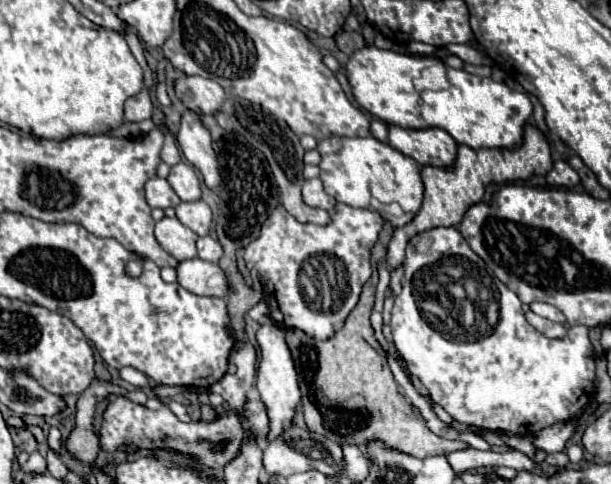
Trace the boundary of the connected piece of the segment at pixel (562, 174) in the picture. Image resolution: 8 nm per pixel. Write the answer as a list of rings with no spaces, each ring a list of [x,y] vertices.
[[[556,160],[552,170],[546,174],[546,182],[550,186],[562,186],[562,188],[574,188],[578,184],[578,174],[568,166],[564,160]]]

